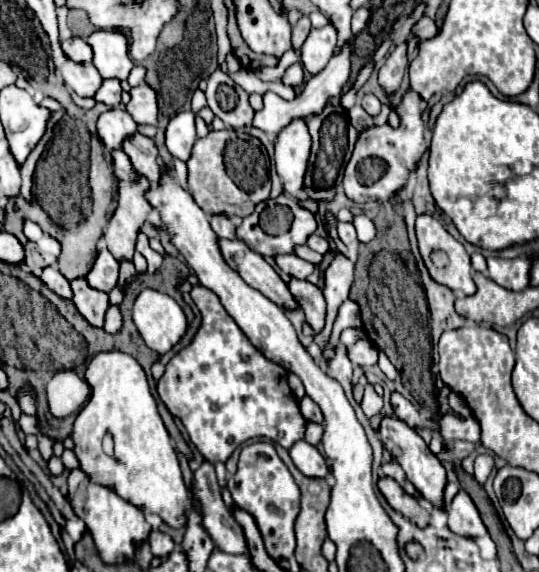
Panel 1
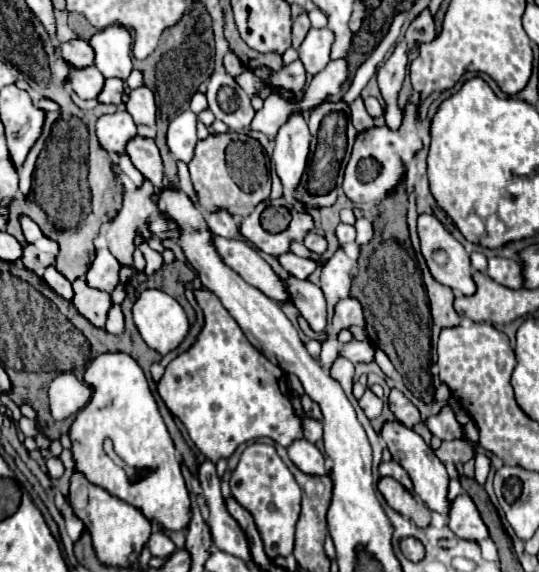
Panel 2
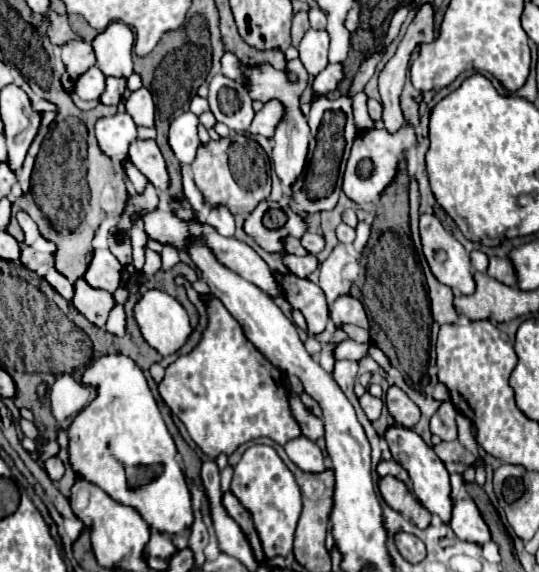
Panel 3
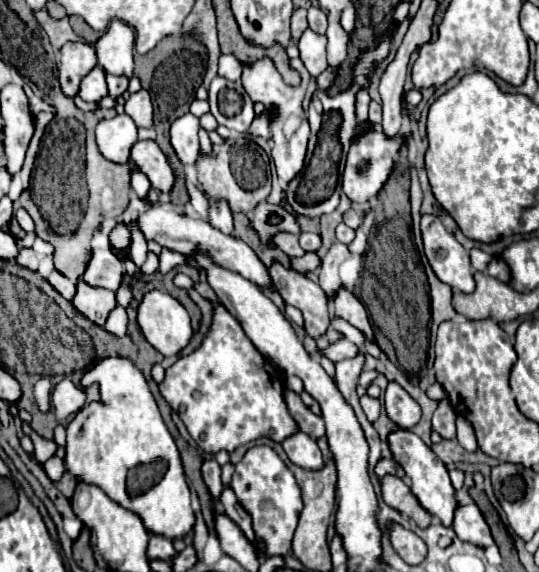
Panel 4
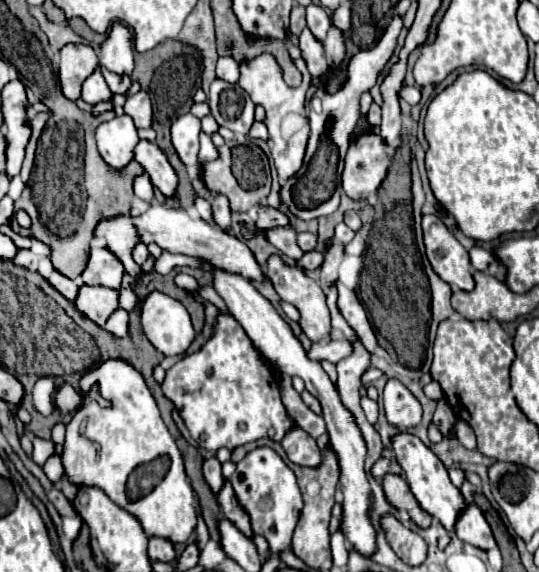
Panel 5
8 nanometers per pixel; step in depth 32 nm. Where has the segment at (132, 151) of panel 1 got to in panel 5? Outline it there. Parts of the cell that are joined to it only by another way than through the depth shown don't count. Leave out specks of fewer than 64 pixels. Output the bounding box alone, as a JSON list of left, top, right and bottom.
[134,140,178,196]

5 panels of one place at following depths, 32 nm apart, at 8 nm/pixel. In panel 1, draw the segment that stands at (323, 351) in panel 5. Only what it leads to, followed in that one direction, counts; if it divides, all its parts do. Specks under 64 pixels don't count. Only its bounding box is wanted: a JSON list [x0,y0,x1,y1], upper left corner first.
[348,338,378,366]

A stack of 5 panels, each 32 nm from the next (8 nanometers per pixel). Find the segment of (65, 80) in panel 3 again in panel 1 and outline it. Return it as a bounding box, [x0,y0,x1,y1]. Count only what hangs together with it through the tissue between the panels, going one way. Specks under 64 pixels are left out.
[62,36,92,62]

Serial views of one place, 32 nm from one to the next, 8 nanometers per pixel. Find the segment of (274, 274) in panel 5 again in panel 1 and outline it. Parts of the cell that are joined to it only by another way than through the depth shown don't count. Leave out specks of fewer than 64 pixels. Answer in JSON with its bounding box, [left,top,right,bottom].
[288,278,326,332]

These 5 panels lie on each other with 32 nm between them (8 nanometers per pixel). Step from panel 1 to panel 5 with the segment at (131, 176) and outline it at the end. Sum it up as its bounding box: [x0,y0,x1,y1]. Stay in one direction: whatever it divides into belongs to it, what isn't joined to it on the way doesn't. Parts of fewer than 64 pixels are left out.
[133,174,152,202]

